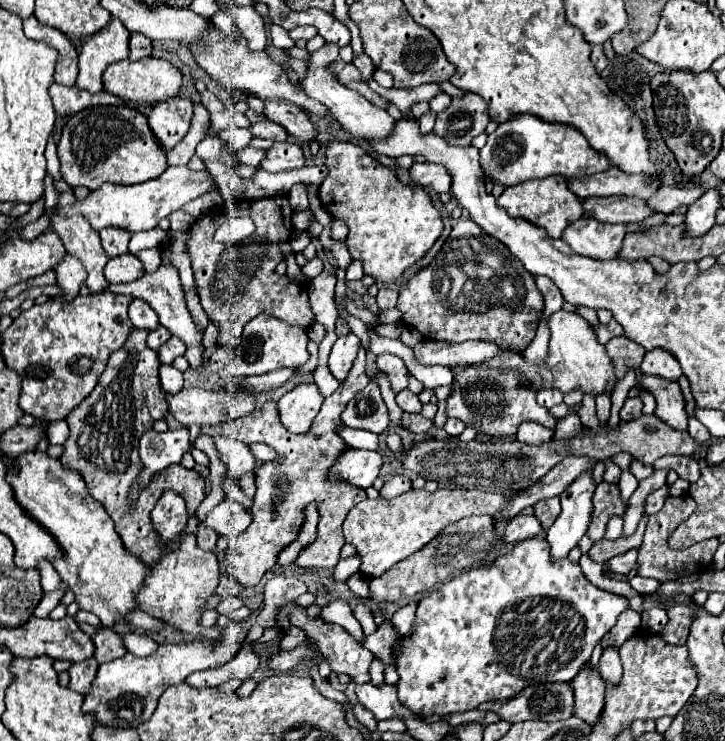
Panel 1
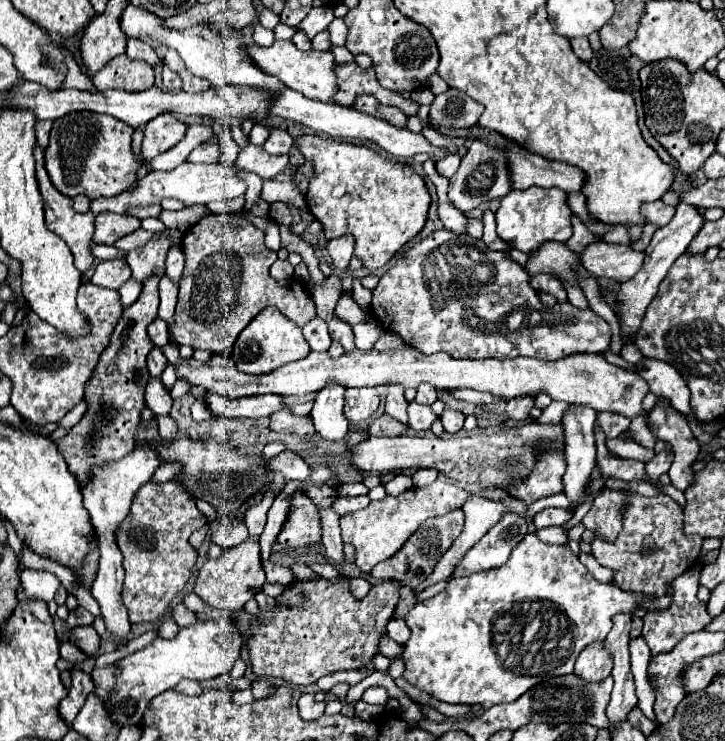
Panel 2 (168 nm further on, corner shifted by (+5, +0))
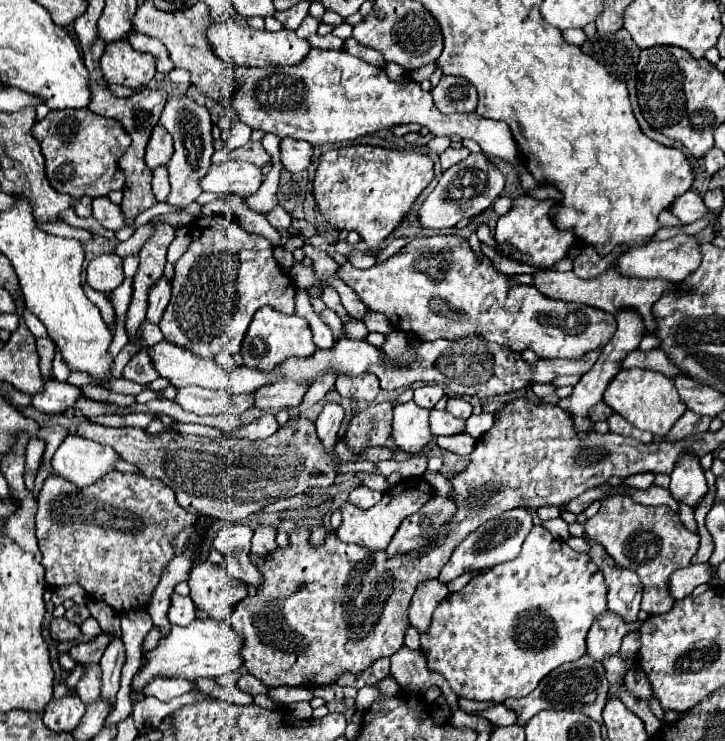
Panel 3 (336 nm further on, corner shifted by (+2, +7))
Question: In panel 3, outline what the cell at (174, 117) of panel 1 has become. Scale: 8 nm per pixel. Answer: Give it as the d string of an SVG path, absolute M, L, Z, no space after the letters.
M158 123L150 135L150 141L146 145L146 165L150 169L156 169L158 165L164 165L172 157L172 137L170 133Z

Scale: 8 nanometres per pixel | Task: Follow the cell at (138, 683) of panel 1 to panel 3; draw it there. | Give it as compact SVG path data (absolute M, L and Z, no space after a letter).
M194 619L190 625L180 627L174 625L160 643L144 655L144 665L134 675L132 691L138 699L142 699L144 687L156 677L174 677L174 679L200 679L212 677L218 679L222 675L234 673L242 665L242 637L230 629L230 621L216 621L216 619Z

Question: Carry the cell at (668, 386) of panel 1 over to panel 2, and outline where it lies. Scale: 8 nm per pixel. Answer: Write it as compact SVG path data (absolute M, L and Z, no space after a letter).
M661 400L651 412L651 426L657 440L665 440L673 446L673 464L669 468L671 484L685 492L693 480L693 464L699 456L699 442L695 440L683 414L675 412L667 400Z

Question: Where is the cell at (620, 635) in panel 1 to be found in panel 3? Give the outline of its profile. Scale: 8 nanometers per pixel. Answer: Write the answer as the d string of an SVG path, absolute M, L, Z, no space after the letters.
M586 535L584 539L590 543L590 557L602 569L606 585L608 585L608 609L618 613L626 623L634 621L640 611L640 597L642 597L642 583L638 581L636 573L630 573L618 567L612 557L592 543Z

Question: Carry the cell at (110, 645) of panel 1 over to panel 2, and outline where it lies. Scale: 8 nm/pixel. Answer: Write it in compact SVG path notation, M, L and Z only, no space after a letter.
M77 626L71 630L71 644L75 644L79 650L83 650L87 656L95 658L95 652L99 648L99 636L91 626Z

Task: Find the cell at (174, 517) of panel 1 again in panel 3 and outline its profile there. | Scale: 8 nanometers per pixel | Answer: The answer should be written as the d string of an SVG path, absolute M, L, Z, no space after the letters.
M114 471L98 481L98 485L74 489L74 485L70 485L64 477L50 475L40 491L36 513L36 539L44 555L42 565L46 569L46 583L52 587L78 583L88 595L104 599L118 613L144 609L160 583L164 567L176 557L172 547L174 537L182 529L192 527L196 519L196 513L180 507L174 491L154 477Z

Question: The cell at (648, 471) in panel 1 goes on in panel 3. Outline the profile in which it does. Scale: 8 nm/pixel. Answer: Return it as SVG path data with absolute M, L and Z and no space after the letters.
M680 501L680 513L678 513L680 521L690 529L696 531L696 519L694 519L694 509L690 509L684 501Z

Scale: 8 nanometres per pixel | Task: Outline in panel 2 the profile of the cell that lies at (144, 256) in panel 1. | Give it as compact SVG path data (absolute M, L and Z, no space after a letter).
M91 242L91 256L95 256L97 260L111 260L111 258L121 256L121 252L115 246L105 246L105 244L99 246L99 244Z

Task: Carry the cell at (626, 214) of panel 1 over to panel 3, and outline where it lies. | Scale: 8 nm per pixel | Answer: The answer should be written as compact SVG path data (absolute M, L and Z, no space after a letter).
M686 191L682 197L676 197L670 205L670 211L682 221L682 223L694 223L698 219L702 219L706 215L706 205L702 203L702 199L692 193L692 191Z

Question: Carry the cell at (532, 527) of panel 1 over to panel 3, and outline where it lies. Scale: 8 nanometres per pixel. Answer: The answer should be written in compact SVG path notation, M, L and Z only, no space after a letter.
M522 507L510 509L510 511L502 513L500 517L486 521L482 525L482 529L476 529L474 533L470 533L470 537L466 537L466 541L462 541L462 545L458 545L458 549L452 551L448 563L442 567L440 581L448 583L450 579L456 579L462 573L486 569L486 567L494 567L498 563L512 561L514 557L518 557L520 547L522 547L524 539L528 537L530 529L532 529L532 515L528 513L528 509L522 509Z

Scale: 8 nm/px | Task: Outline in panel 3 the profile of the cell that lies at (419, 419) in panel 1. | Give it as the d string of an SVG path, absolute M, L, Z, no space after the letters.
M376 403L354 415L346 439L354 451L366 445L384 445L392 433L392 403Z

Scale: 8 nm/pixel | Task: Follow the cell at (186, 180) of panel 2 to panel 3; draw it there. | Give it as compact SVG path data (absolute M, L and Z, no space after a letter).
M226 161L220 165L212 165L210 171L200 179L202 191L212 193L236 193L240 197L248 197L258 191L264 175L260 167L244 161Z

